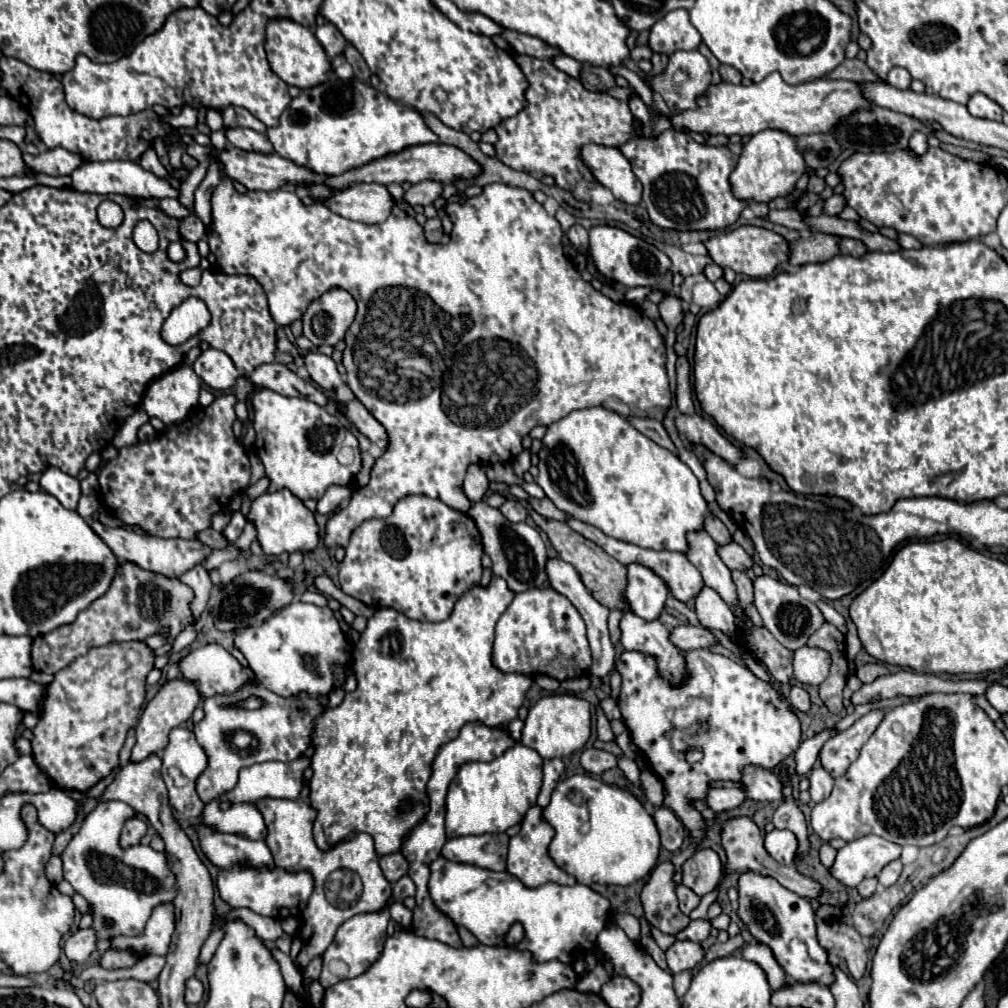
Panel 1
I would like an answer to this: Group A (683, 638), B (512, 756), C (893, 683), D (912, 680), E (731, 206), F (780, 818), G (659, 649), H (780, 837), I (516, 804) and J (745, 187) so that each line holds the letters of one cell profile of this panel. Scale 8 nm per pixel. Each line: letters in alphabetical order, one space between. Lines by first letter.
A
B I
C D
E
F
G
H
J

